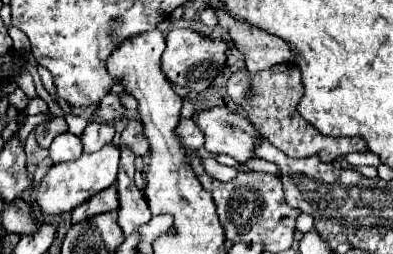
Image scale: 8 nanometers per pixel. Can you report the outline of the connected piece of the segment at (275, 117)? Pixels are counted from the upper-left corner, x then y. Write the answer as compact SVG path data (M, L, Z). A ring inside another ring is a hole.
M277 63L257 73L239 69L227 79L227 95L245 109L247 117L253 119L253 125L265 135L265 139L289 157L319 155L325 163L333 163L335 159L341 159L353 151L367 149L367 143L361 137L321 135L311 123L305 123L305 119L297 115L297 99L301 97L301 73L293 63Z

